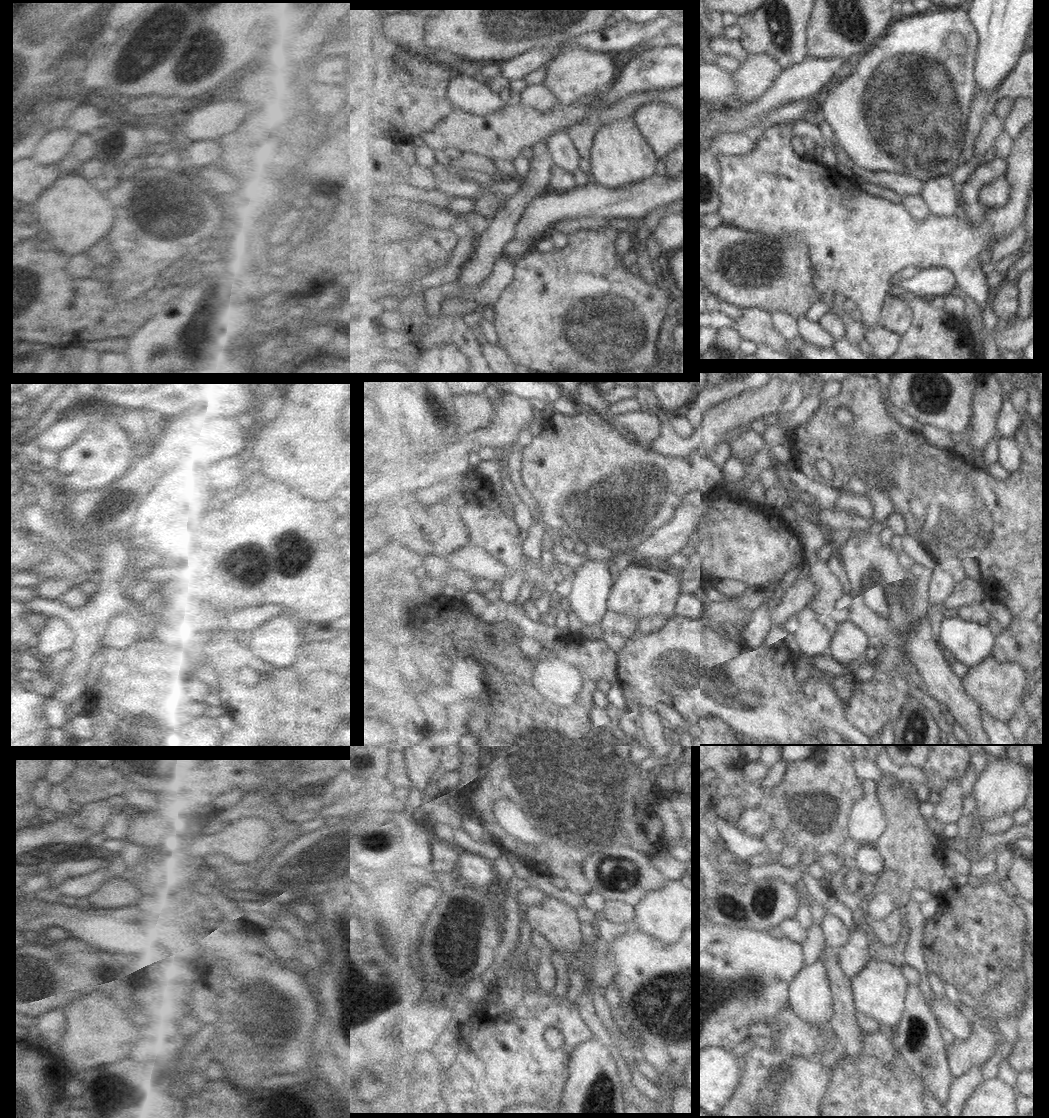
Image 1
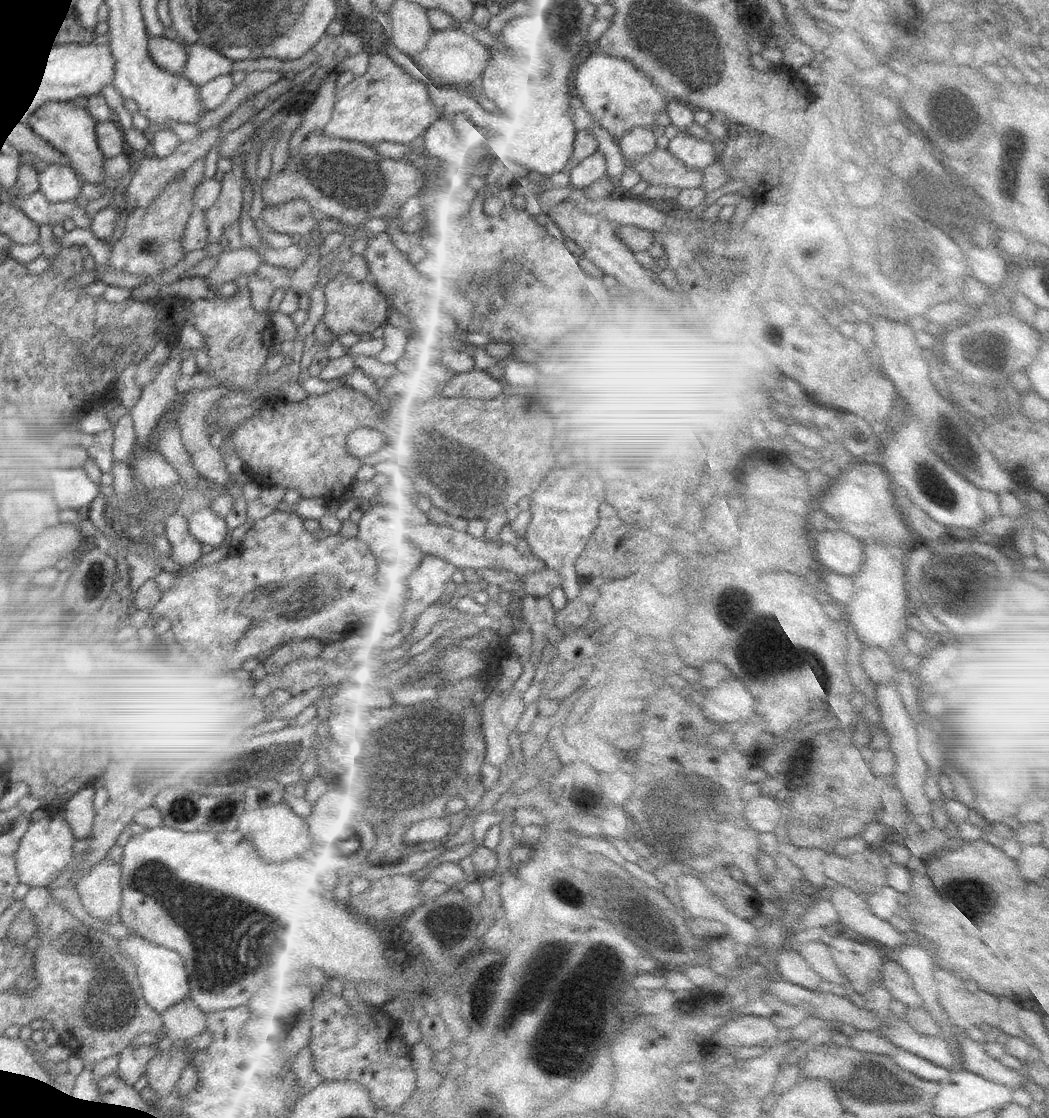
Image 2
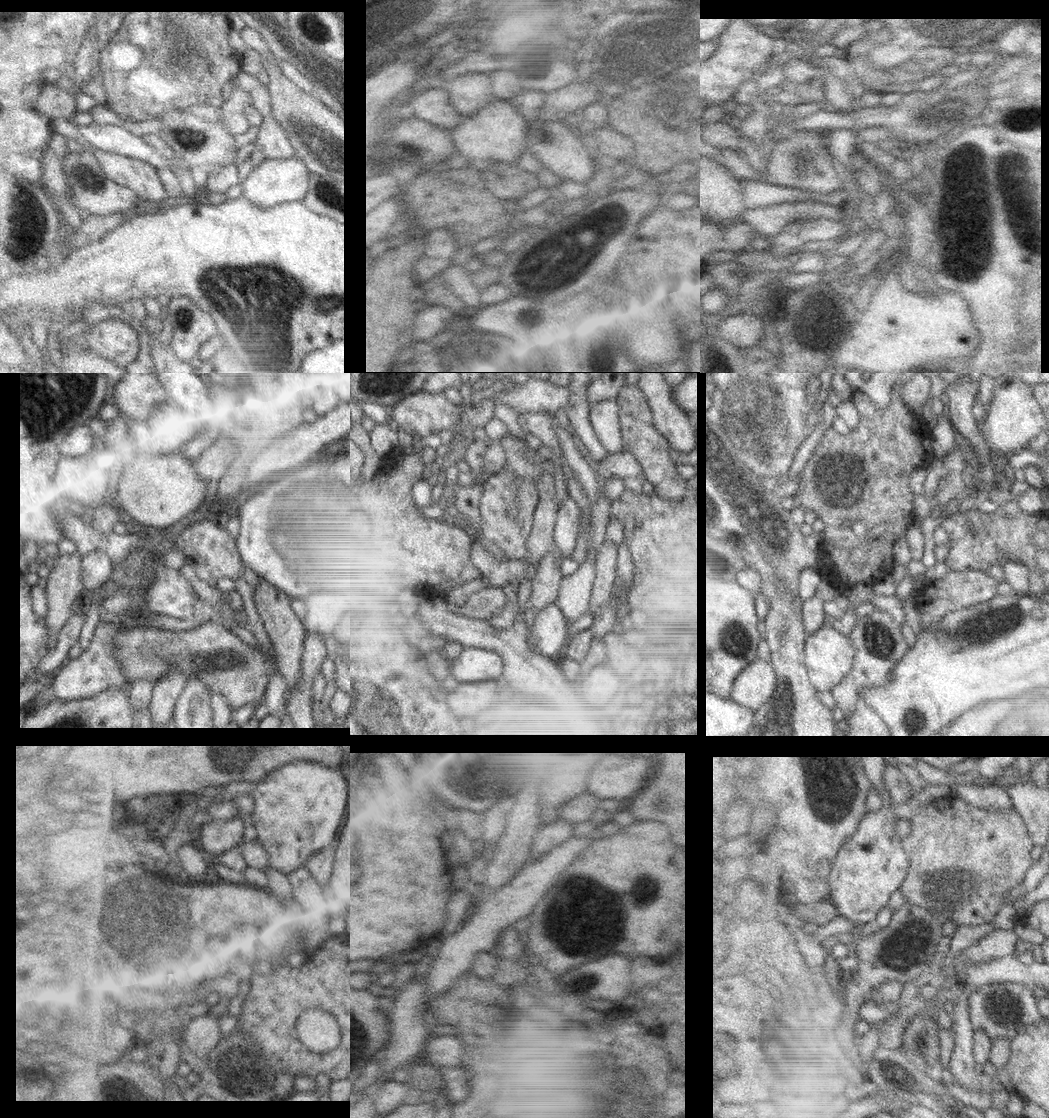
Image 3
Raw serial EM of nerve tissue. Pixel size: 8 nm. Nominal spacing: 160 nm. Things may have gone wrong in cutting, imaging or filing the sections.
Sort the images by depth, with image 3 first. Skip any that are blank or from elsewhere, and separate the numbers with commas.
3, 2, 1

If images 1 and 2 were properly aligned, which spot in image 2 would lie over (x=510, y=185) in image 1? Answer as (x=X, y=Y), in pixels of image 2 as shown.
(x=635, y=216)

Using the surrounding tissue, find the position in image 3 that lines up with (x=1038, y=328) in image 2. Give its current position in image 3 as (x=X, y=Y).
(x=527, y=118)

